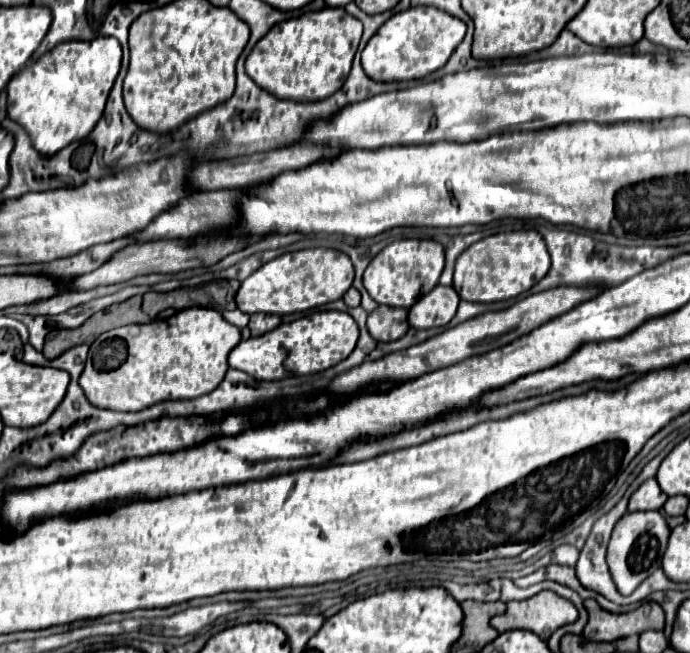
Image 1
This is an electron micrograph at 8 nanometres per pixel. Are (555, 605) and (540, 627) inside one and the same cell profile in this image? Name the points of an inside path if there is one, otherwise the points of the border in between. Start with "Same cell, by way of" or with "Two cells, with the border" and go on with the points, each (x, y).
Same cell, by way of (545, 615)

